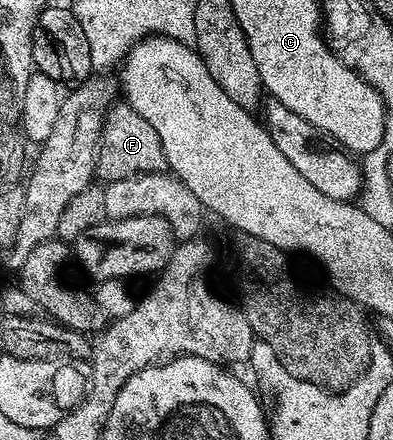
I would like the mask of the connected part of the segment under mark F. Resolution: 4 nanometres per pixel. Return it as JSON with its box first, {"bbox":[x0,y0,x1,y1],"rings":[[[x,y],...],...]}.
{"bbox":[96,105,167,184],"rings":[[[111,105],[104,115],[100,141],[96,151],[96,174],[103,183],[109,184],[133,174],[157,174],[167,169],[166,157],[158,139],[156,128],[140,116],[131,106]]]}

